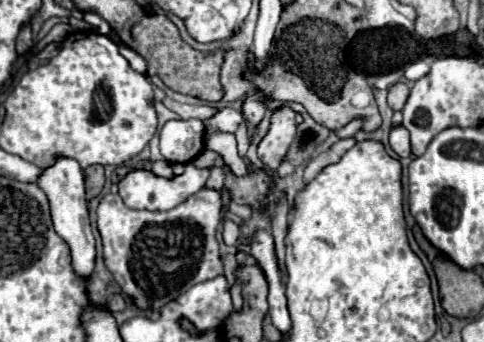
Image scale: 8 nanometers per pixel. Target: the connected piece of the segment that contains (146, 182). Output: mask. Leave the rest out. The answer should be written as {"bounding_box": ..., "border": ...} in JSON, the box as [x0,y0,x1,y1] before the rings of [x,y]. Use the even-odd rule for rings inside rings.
{"bounding_box":[118,165,210,211],"border":[[[186,165],[186,171],[184,175],[180,177],[174,177],[174,179],[164,179],[164,177],[156,177],[154,173],[150,171],[132,171],[128,173],[120,183],[118,183],[118,189],[120,189],[120,197],[122,201],[130,207],[130,209],[146,209],[146,211],[168,211],[168,209],[174,209],[176,205],[180,205],[182,201],[186,201],[190,195],[198,193],[206,179],[210,175],[210,169],[196,169],[194,165]]]}

